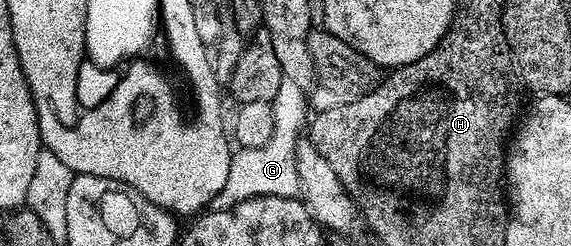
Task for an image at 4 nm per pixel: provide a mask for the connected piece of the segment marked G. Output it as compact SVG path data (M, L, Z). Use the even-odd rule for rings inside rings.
M283 78L273 104L276 129L272 131L272 137L268 137L264 145L244 147L231 154L228 181L224 181L224 189L220 189L218 196L212 200L209 210L230 211L252 197L275 195L292 199L299 194L296 153L308 123L308 95L303 87L296 85L296 81Z

